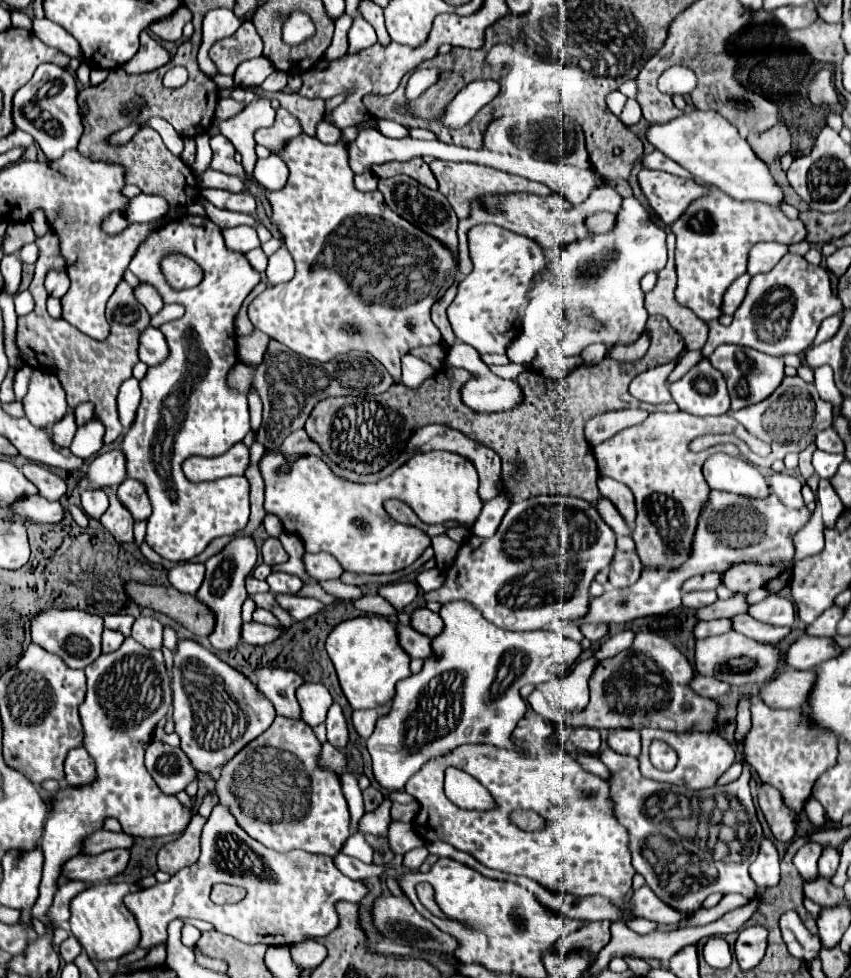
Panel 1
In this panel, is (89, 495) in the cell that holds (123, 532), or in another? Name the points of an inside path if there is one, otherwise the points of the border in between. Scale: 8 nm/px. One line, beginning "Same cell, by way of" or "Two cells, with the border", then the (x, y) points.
Two cells, with the border (100, 519), (102, 517), (102, 514), (104, 514), (104, 512), (108, 509), (109, 506), (107, 494), (102, 489)

